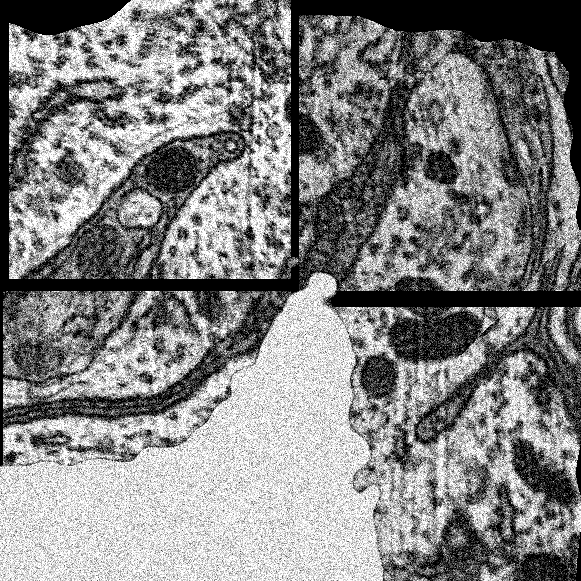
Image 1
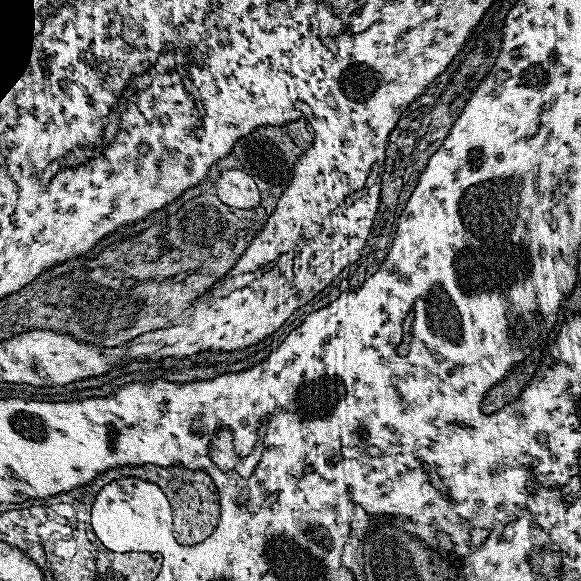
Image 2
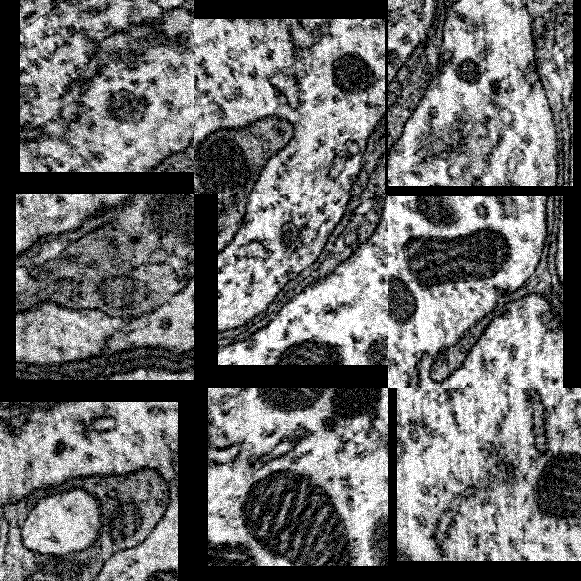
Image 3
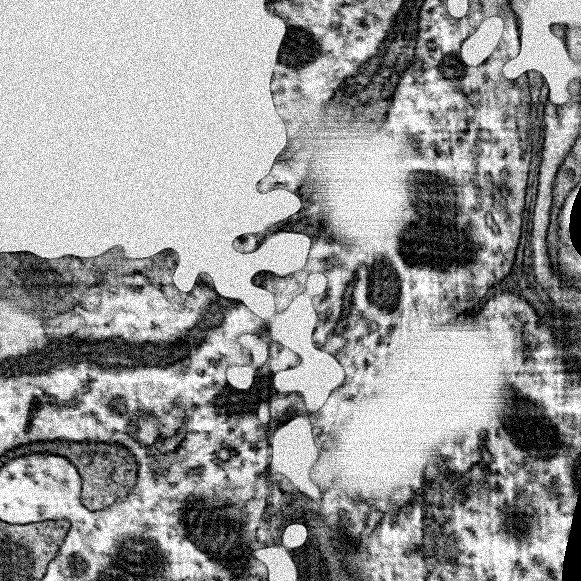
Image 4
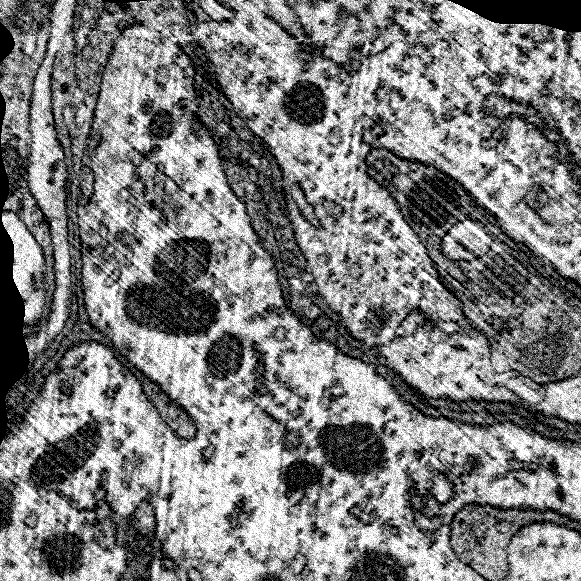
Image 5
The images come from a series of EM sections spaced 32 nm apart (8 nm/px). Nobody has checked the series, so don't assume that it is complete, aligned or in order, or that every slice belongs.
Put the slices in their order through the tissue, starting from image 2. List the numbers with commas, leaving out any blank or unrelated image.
2, 4, 5, 1, 3

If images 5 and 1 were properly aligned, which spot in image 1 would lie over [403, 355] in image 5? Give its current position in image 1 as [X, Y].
[185, 350]

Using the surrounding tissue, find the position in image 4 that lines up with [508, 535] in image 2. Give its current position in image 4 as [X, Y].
[400, 519]

